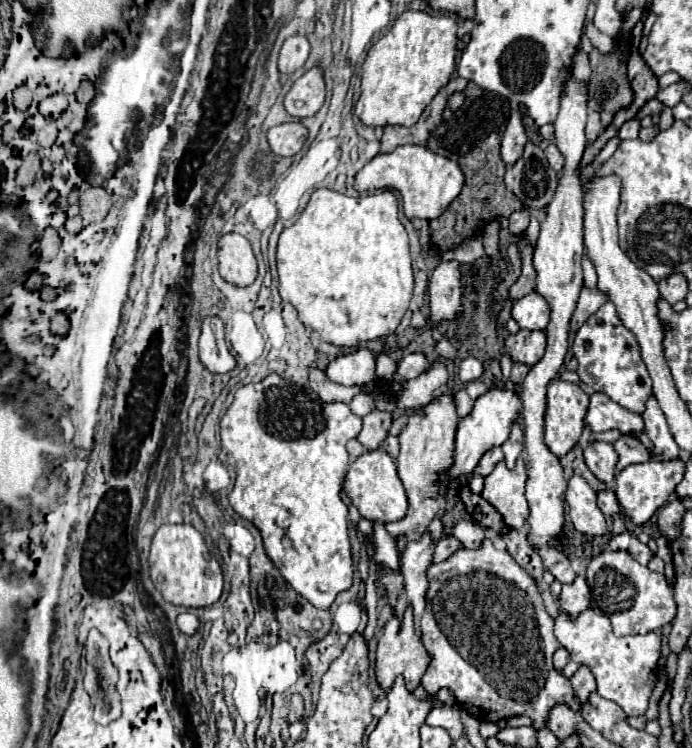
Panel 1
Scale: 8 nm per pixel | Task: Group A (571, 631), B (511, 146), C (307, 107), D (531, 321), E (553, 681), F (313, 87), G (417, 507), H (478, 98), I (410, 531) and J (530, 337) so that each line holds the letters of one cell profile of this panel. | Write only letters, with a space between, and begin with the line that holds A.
A
B
C F
D
E
G I
H
J

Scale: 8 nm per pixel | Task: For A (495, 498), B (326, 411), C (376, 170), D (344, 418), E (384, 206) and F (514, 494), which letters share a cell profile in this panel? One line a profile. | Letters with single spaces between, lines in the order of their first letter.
A F
B D
C
E

